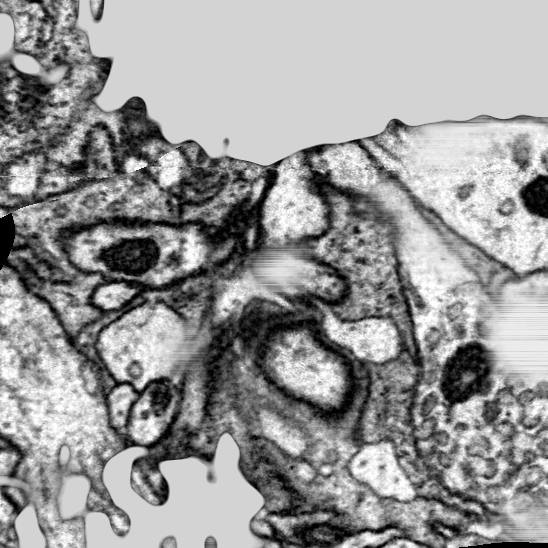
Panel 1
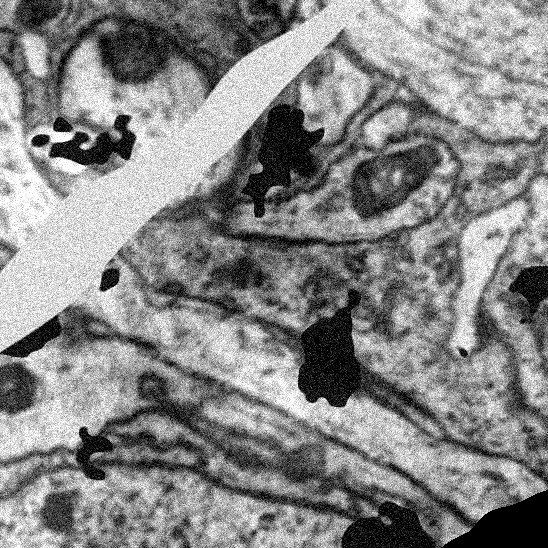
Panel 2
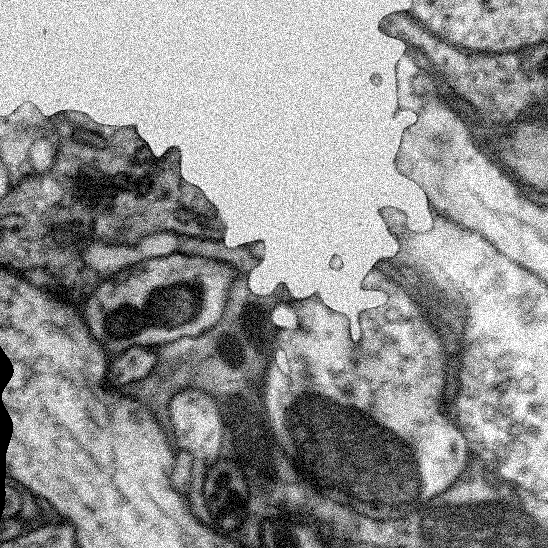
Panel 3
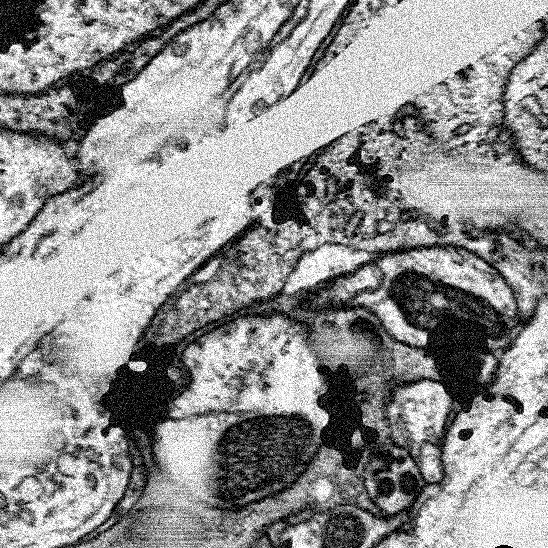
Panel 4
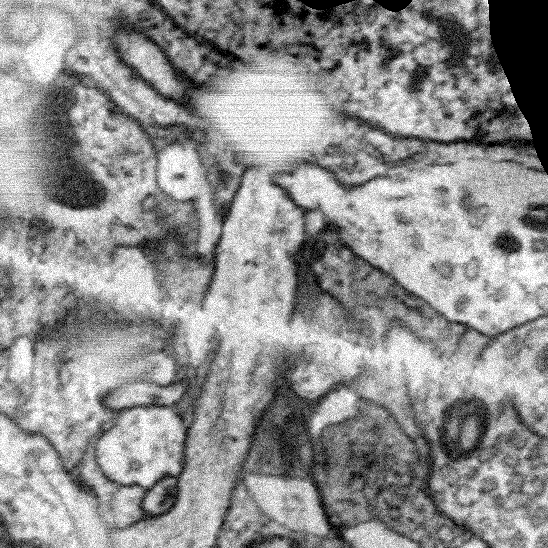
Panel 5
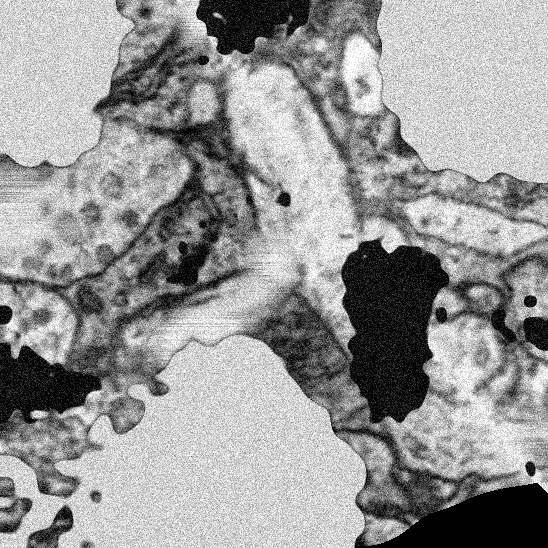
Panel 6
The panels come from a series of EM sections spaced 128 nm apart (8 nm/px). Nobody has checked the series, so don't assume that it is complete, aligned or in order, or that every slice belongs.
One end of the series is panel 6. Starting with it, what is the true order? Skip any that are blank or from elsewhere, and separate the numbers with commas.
6, 5, 1, 2, 4, 3

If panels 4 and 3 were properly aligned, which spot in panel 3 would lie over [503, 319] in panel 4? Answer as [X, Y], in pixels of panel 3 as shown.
[112, 314]

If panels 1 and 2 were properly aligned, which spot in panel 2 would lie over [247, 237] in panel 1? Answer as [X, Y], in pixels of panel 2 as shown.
[269, 236]

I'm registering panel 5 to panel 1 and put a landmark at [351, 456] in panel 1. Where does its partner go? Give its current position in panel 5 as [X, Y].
[359, 529]

